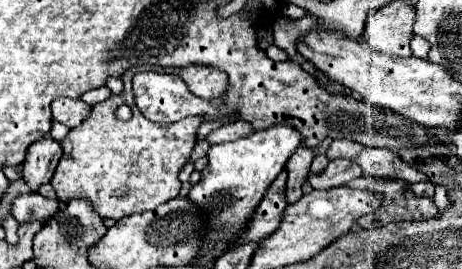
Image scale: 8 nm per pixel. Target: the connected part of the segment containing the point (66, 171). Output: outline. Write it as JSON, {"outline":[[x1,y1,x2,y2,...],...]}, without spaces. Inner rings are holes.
{"outline":[[127,69,127,73,123,73,123,91,119,95,111,93,109,99,93,105,91,115,81,125,73,127,65,139,61,139,63,157,51,179,59,205,67,205,75,197,87,199,99,217,119,221,127,215,155,209,179,195,179,171,191,159,203,117,185,117,179,123,147,121,137,111,131,93,131,79,137,71,141,69],[121,103,127,103,133,111,129,121,115,119,115,109]]}

